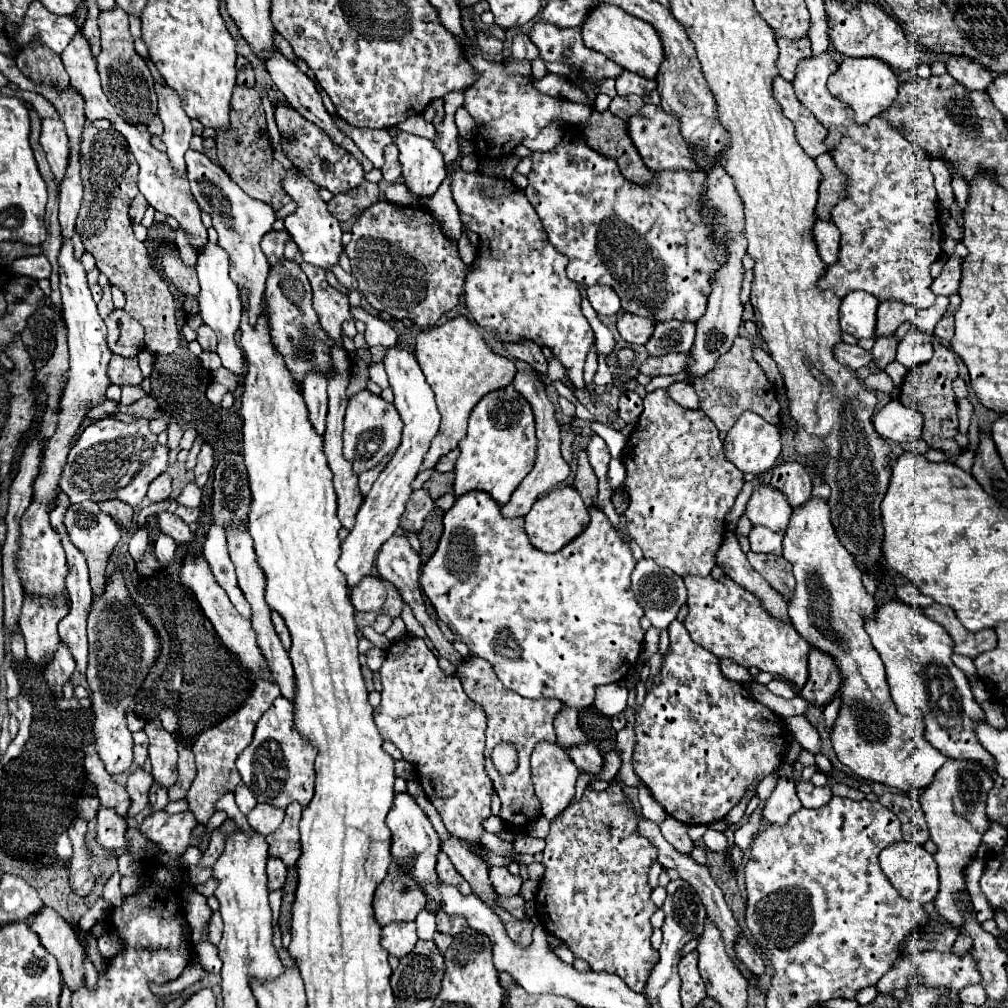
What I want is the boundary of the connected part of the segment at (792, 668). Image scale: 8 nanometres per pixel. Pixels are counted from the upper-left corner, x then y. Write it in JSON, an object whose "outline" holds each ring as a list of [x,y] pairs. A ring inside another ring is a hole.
{"outline":[[[683,576],[687,588],[689,614],[685,618],[685,628],[689,636],[715,654],[717,658],[733,658],[739,666],[757,666],[775,678],[789,682],[795,690],[801,690],[809,678],[807,656],[809,646],[795,634],[791,622],[771,616],[761,604],[759,596],[745,590],[729,576],[713,580],[711,576]]]}

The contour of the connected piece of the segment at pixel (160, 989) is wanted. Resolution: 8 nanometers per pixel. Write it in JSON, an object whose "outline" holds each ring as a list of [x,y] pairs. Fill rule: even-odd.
{"outline":[[[187,964],[187,968],[181,972],[181,976],[177,978],[177,980],[171,980],[171,982],[167,982],[167,984],[149,984],[149,988],[151,988],[151,992],[153,992],[153,996],[159,1000],[159,998],[163,998],[163,996],[167,996],[167,994],[175,994],[175,992],[181,992],[181,990],[185,990],[185,988],[189,988],[193,982],[197,982],[203,974],[207,974],[199,964]]]}

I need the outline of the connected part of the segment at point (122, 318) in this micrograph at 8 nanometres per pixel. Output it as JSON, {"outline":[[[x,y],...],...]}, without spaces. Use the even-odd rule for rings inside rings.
{"outline":[[[113,308],[105,318],[107,324],[107,346],[113,354],[123,358],[135,358],[143,348],[143,326],[133,320],[125,310]]]}

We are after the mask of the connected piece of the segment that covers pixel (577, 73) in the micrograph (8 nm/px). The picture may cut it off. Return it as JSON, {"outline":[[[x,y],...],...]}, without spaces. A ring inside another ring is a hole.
{"outline":[[[537,20],[533,24],[531,32],[529,32],[529,38],[539,48],[539,56],[545,62],[559,62],[559,64],[573,66],[573,70],[569,72],[569,84],[581,88],[587,94],[587,104],[591,104],[595,100],[595,96],[599,94],[597,86],[599,86],[601,80],[605,80],[605,78],[617,78],[623,72],[623,68],[617,66],[615,62],[611,62],[607,56],[603,56],[603,54],[599,54],[599,52],[595,52],[595,50],[591,50],[591,48],[587,48],[583,44],[581,26],[579,28],[561,28],[561,26],[549,24],[545,20]]]}

